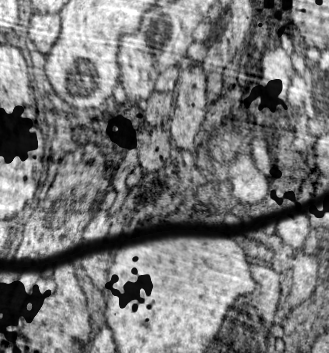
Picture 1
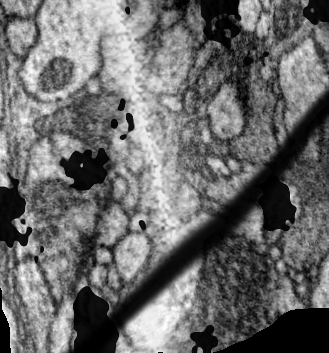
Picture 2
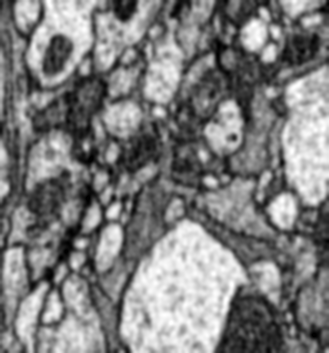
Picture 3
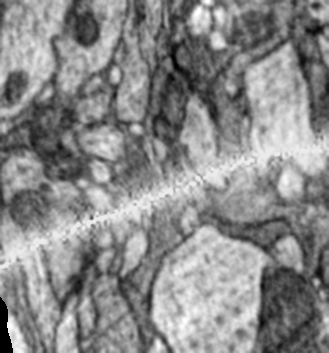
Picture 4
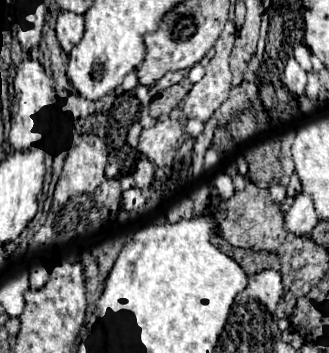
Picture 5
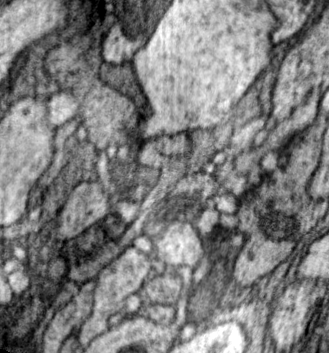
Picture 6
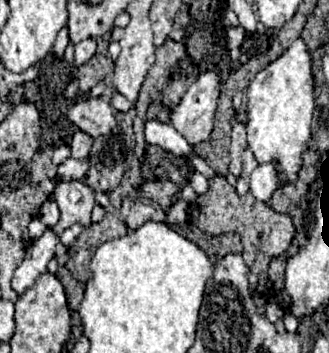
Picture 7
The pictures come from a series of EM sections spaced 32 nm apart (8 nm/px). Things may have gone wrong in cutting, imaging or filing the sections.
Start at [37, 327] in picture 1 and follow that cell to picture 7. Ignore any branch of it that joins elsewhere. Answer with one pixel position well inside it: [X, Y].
[43, 315]

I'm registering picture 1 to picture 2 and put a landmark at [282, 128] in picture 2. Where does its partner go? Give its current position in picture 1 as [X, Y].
[306, 192]

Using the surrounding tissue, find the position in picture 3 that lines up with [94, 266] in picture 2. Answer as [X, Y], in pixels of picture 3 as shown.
[74, 254]

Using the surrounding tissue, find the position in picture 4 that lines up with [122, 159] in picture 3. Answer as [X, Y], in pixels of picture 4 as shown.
[116, 178]

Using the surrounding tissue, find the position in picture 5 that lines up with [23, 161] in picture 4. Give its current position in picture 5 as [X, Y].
[91, 154]

